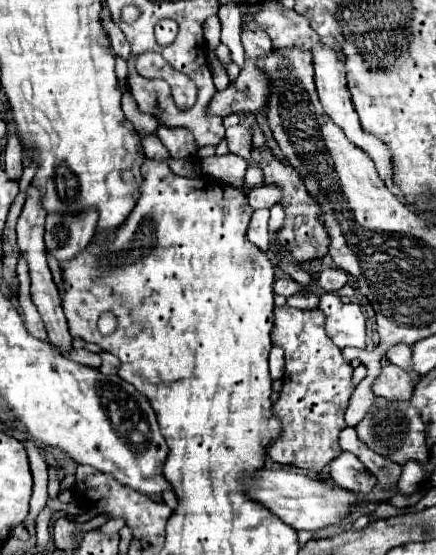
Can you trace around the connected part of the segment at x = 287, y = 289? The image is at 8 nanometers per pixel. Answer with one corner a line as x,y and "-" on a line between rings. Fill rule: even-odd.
279,278
279,280
275,280
275,284
273,284
273,292
275,294
283,294
283,296
295,296
295,294
305,294
305,288
303,286
299,286
295,280
291,280
291,278

